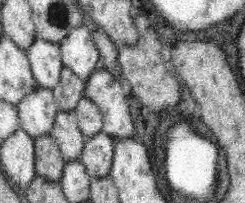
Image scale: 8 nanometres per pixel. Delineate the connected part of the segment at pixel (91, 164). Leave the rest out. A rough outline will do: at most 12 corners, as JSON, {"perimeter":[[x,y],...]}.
{"perimeter":[[115,138],[86,139],[79,159],[91,178],[110,174]]}

